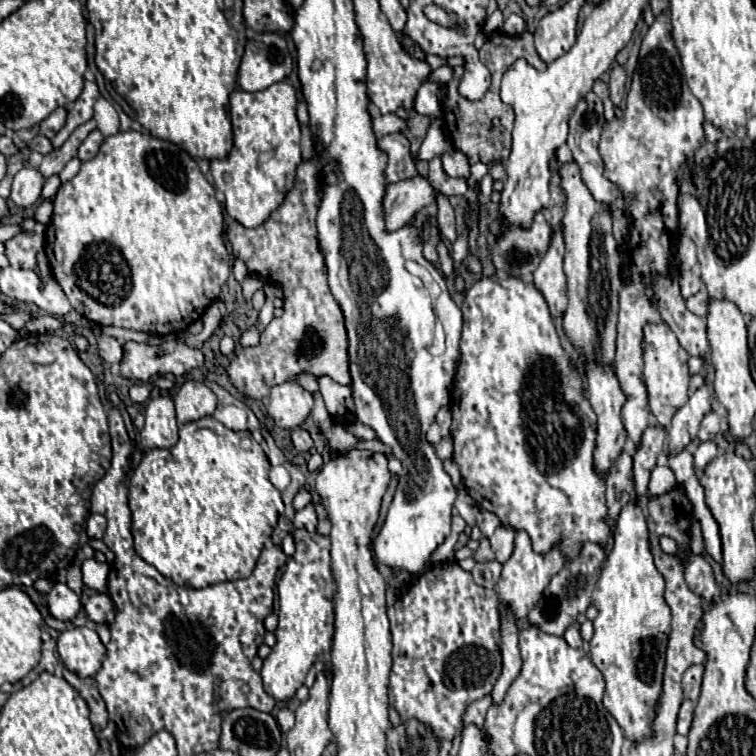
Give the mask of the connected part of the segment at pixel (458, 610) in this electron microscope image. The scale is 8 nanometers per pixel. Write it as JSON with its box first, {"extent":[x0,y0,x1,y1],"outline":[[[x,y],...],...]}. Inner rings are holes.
{"extent":[387,562,501,742],"outline":[[[447,562],[447,564],[431,564],[427,566],[427,570],[401,594],[401,598],[387,608],[387,616],[391,622],[391,634],[393,634],[393,668],[391,668],[391,682],[389,682],[389,704],[399,712],[399,718],[405,720],[419,720],[423,724],[429,724],[433,728],[433,734],[439,742],[447,742],[453,740],[455,736],[461,734],[463,730],[463,714],[467,710],[467,706],[475,700],[481,700],[485,696],[491,694],[497,678],[501,676],[501,650],[499,650],[499,598],[495,594],[495,590],[487,590],[483,586],[477,586],[473,582],[471,572],[463,570],[457,562]]]}

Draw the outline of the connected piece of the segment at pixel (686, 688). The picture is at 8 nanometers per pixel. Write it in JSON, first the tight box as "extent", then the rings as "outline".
{"extent":[683,666,703,702],"outline":[[[691,666],[685,674],[683,674],[683,694],[685,698],[697,702],[699,692],[701,692],[701,678],[703,678],[703,666]]]}

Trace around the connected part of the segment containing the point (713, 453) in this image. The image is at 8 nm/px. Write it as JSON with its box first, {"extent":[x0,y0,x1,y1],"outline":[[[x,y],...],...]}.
{"extent":[693,441,718,469],"outline":[[[714,441],[701,443],[693,453],[695,469],[704,469],[718,455],[718,445]]]}

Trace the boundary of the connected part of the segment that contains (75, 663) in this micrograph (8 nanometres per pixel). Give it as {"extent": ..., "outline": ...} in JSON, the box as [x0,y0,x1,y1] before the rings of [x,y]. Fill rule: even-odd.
{"extent":[57,628,105,678],"outline":[[[71,628],[61,632],[57,640],[61,662],[79,678],[95,676],[105,658],[105,646],[93,628]]]}

